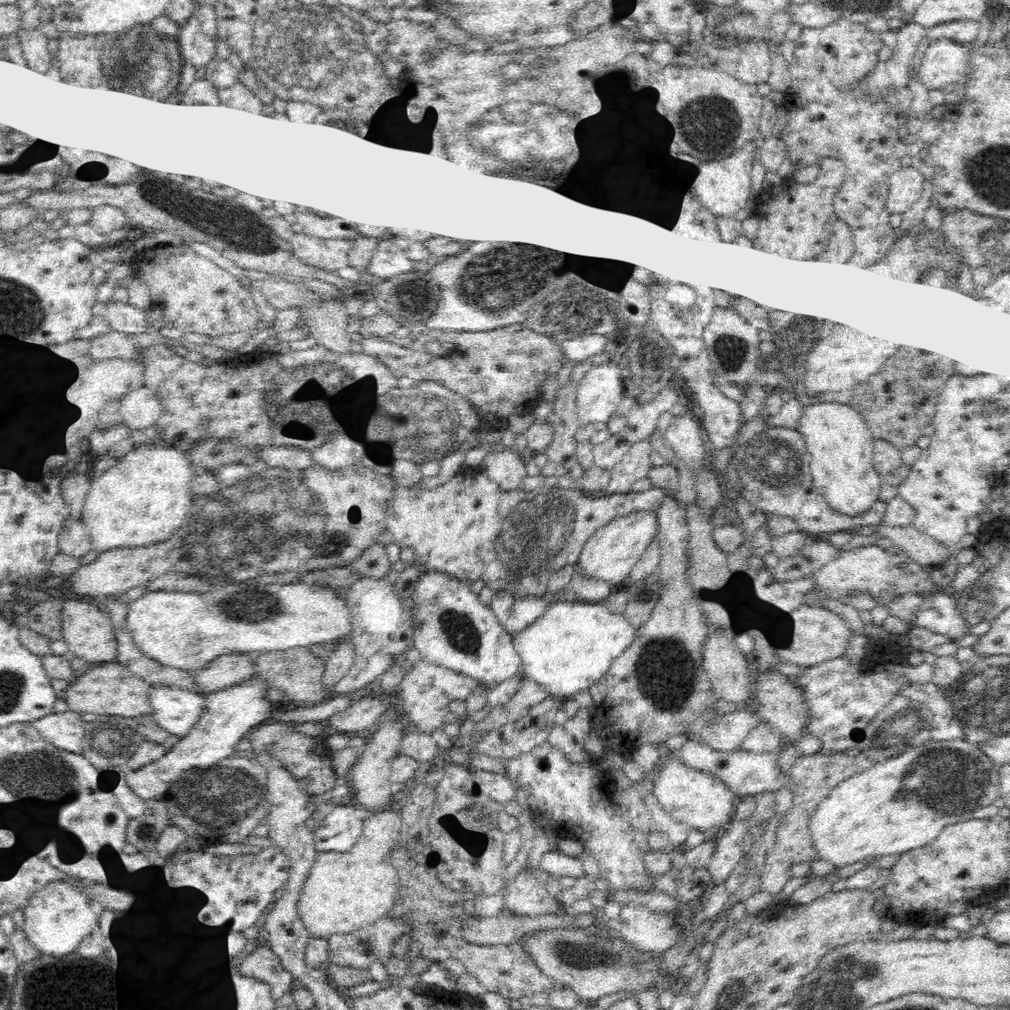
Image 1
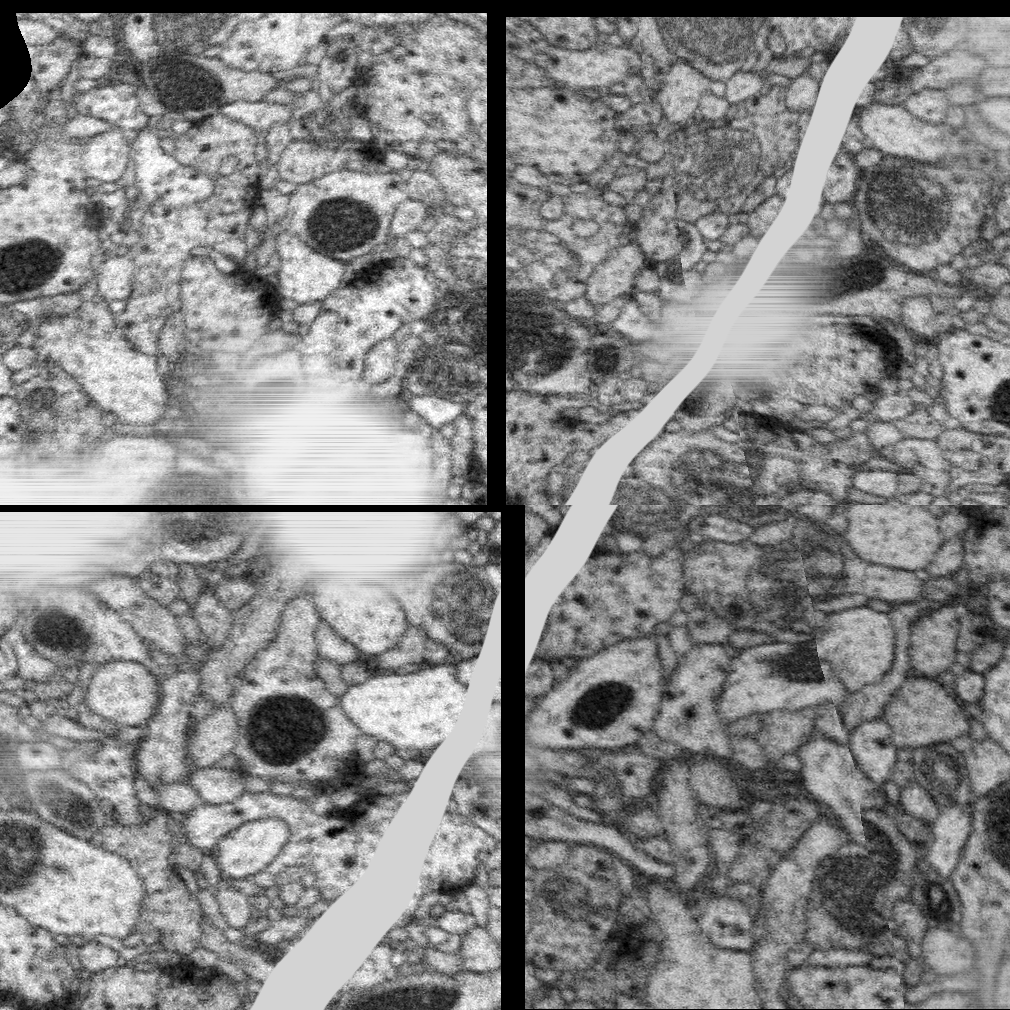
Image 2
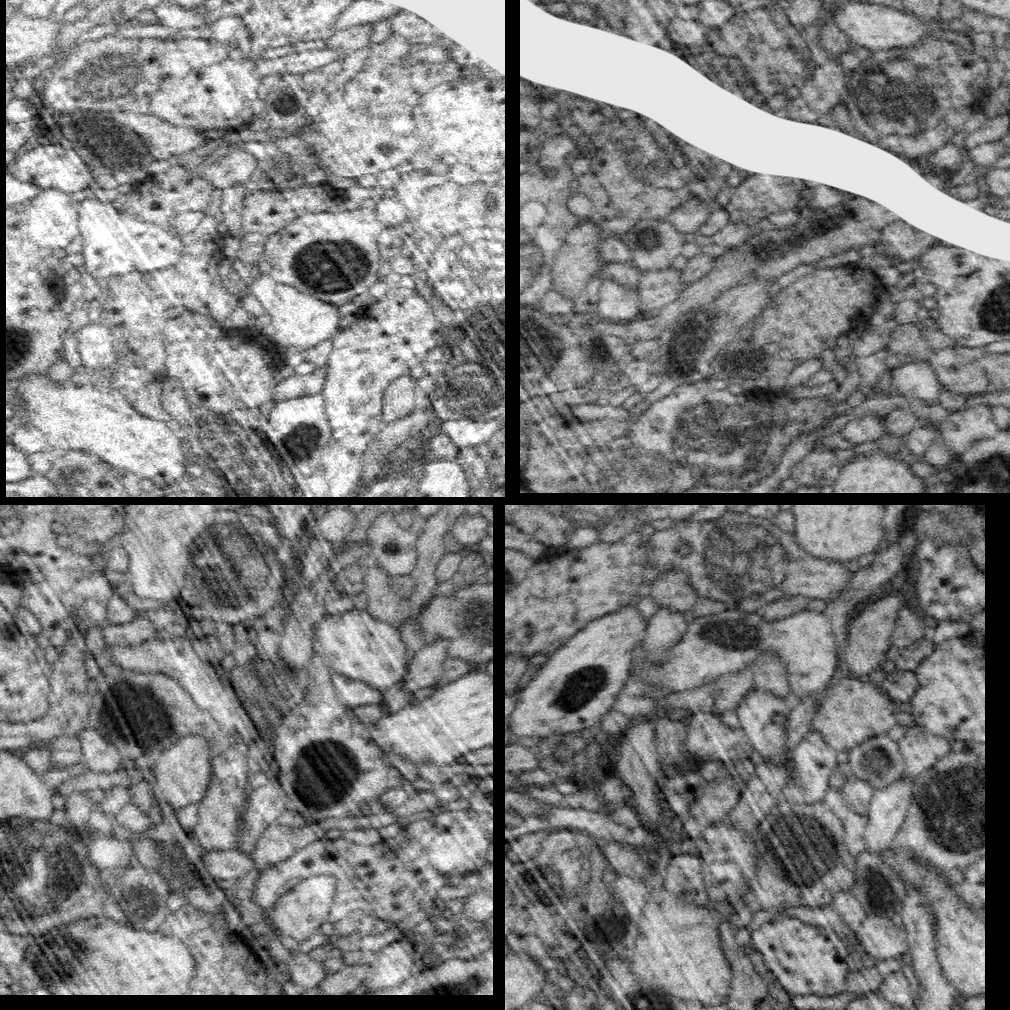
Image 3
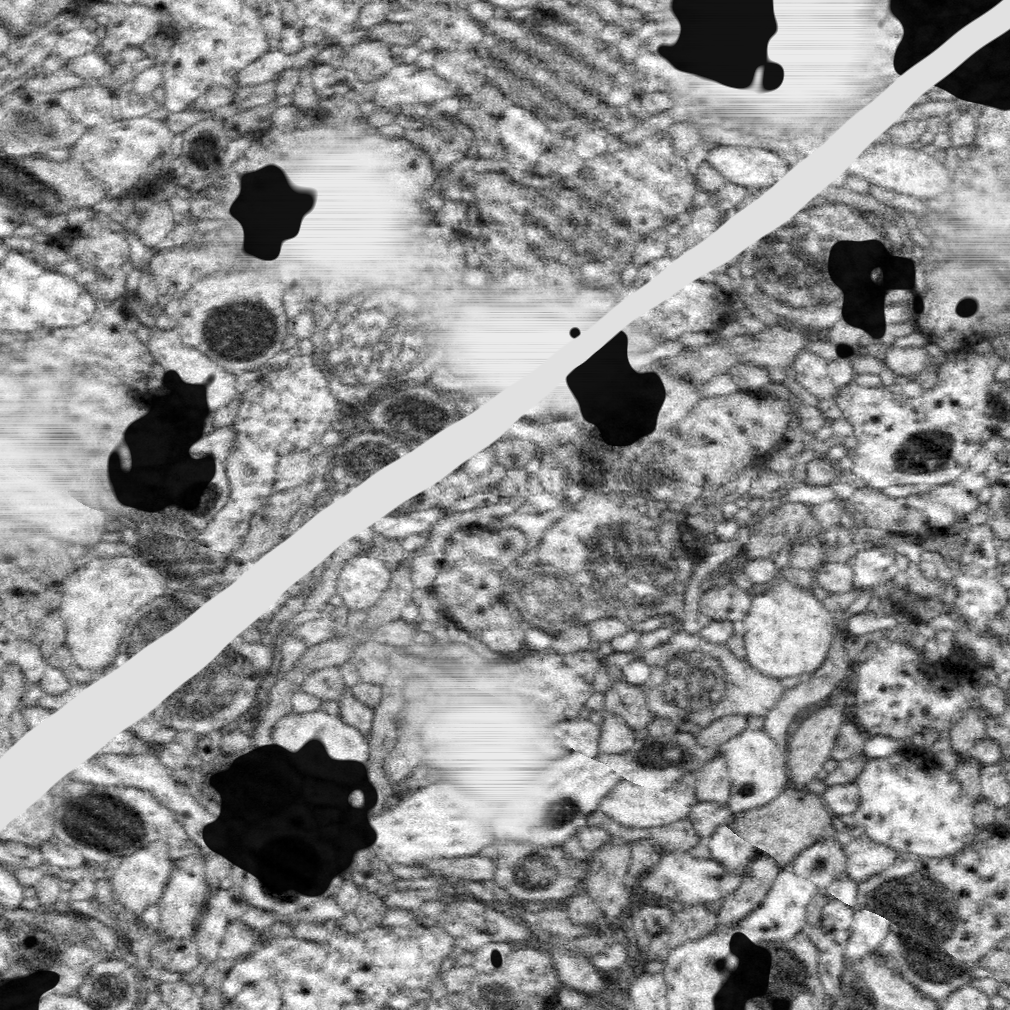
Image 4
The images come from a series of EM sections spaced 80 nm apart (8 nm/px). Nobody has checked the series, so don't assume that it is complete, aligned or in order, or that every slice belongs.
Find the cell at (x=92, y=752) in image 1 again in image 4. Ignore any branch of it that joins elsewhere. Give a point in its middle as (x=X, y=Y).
(x=820, y=865)

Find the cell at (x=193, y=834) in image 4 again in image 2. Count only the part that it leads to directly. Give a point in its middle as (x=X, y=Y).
(x=154, y=621)

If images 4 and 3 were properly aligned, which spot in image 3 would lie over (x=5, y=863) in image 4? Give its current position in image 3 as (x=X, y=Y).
(x=39, y=771)

